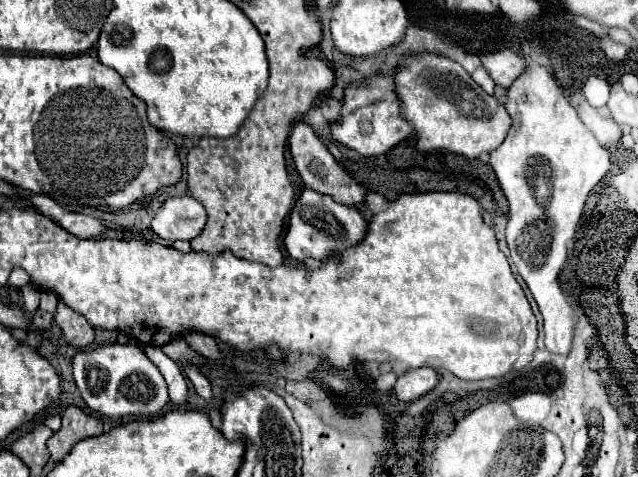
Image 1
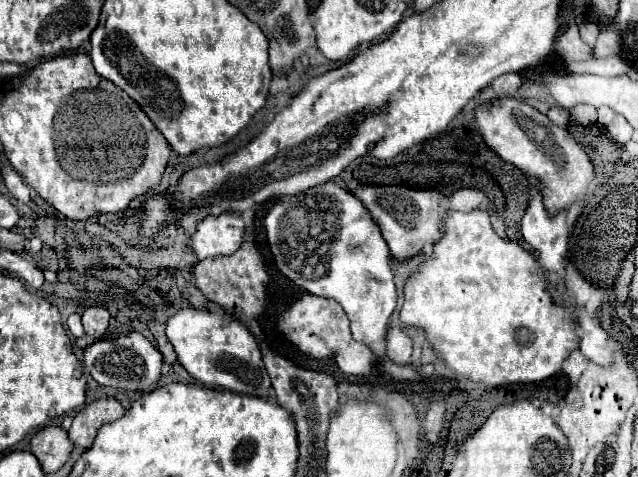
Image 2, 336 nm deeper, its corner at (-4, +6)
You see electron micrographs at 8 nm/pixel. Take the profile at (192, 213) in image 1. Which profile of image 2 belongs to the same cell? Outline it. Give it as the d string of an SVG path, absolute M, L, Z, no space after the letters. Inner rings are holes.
M224 214L218 218L208 218L198 224L196 234L188 240L188 248L198 256L198 260L210 256L230 256L234 254L246 230L246 222L238 214Z

